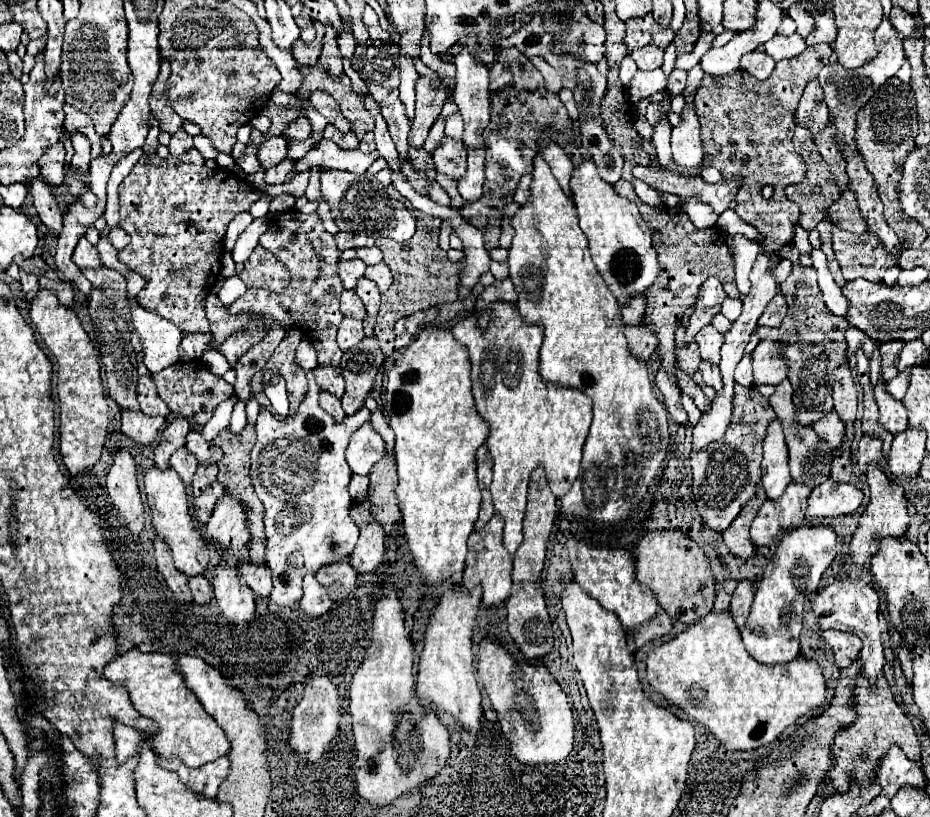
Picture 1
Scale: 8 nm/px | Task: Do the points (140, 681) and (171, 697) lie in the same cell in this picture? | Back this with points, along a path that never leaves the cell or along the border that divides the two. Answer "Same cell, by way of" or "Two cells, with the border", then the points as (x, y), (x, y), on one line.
Same cell, by way of (142, 688)

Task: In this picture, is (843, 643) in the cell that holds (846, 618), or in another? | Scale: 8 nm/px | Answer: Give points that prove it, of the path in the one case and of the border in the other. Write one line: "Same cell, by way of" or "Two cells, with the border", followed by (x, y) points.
Two cells, with the border (821, 631), (832, 629), (859, 636), (863, 642), (859, 661)

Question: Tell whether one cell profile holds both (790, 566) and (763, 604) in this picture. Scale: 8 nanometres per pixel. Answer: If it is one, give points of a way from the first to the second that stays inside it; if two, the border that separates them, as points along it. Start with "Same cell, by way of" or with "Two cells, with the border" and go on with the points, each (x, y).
Same cell, by way of (783, 575)

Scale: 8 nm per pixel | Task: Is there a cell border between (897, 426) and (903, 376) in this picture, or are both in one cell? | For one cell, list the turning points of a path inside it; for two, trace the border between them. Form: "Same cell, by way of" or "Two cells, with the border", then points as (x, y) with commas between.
Two cells, with the border (886, 381), (886, 388), (888, 389), (888, 392), (891, 392), (898, 400), (902, 401)

